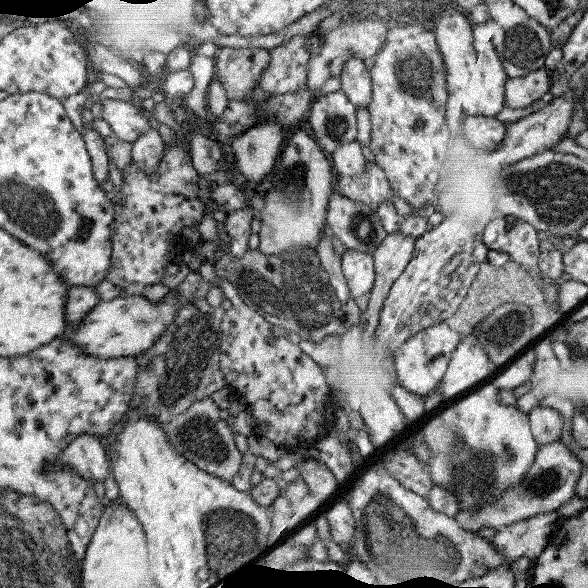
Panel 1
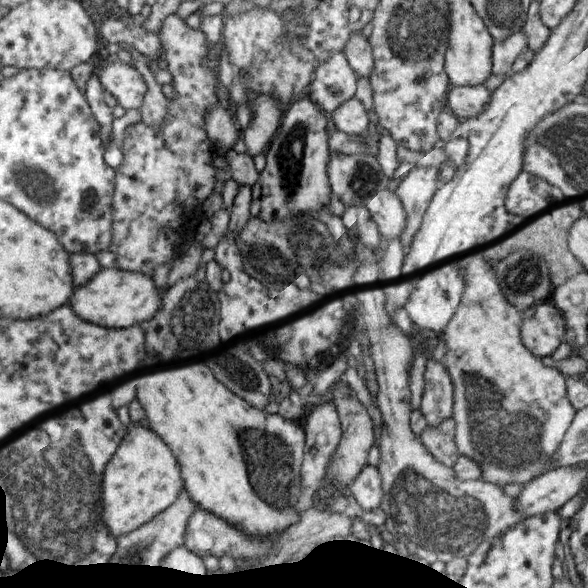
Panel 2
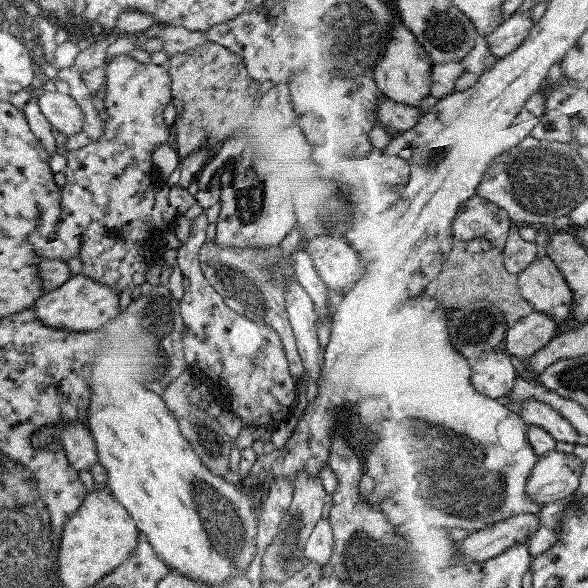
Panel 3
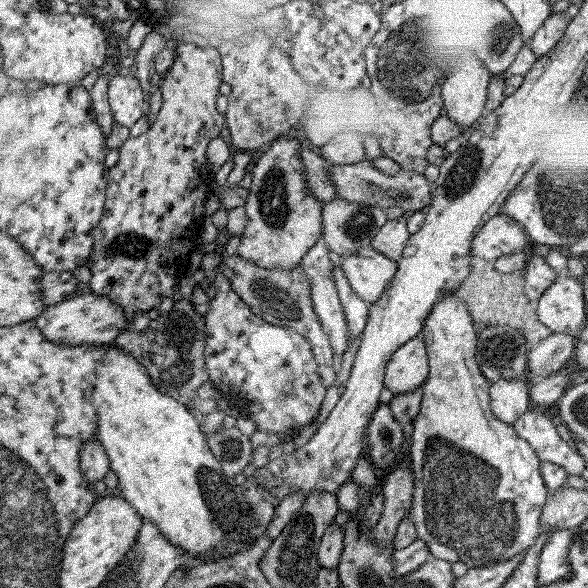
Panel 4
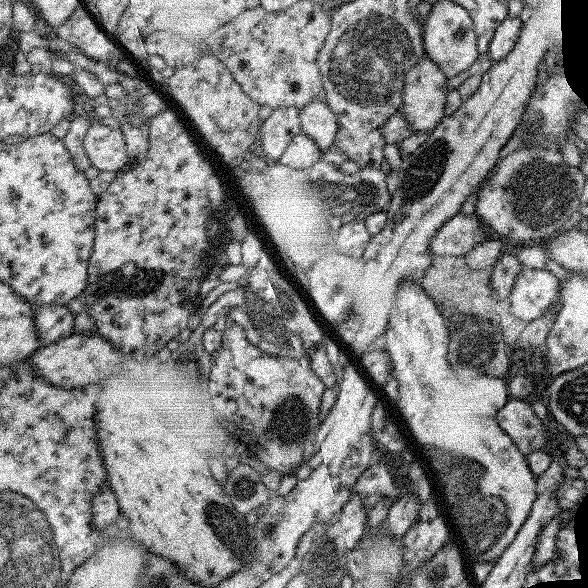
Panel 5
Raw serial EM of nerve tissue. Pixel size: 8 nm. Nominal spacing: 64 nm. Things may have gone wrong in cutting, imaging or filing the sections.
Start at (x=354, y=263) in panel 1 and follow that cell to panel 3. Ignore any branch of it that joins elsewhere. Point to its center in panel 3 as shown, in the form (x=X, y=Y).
(x=339, y=266)

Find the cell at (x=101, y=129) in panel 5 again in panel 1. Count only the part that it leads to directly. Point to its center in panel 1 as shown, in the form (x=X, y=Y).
(x=126, y=121)

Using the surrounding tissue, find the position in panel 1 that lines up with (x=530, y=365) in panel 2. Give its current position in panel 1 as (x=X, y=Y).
(x=497, y=396)

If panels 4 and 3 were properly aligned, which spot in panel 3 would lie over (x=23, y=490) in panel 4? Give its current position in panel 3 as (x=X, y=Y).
(x=12, y=485)

